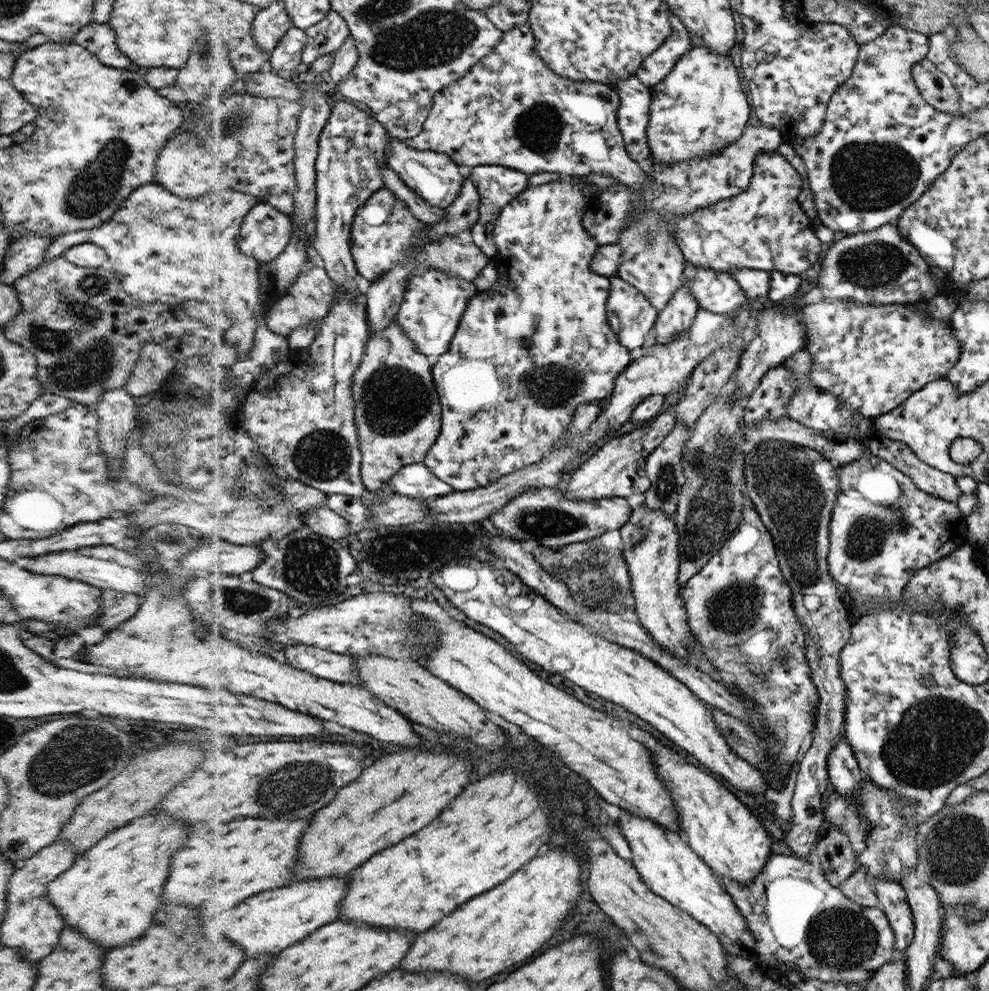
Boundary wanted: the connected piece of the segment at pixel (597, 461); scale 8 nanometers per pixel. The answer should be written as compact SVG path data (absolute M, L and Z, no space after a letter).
M672 404L658 416L654 416L650 422L642 424L642 428L605 441L592 457L585 459L584 465L567 477L563 487L564 498L588 503L592 500L615 496L628 497L646 492L651 486L651 479L646 471L647 459L675 429L675 422L676 404Z

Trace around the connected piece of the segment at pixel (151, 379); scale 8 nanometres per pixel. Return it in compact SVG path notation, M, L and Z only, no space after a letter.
M148 342L142 348L141 358L125 384L134 398L155 392L175 369L176 358L164 344Z

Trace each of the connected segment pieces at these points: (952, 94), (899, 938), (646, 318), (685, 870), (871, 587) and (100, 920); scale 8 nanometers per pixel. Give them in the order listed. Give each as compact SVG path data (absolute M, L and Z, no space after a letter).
M922 59L912 66L915 85L919 87L924 99L936 109L956 115L959 113L961 98L955 90L956 86L930 60Z
M884 874L873 877L873 886L879 907L895 932L895 950L905 951L914 938L914 918L903 886L888 880Z
M617 274L610 278L612 278L612 302L607 302L607 316L612 318L611 330L616 330L616 334L620 334L620 342L624 342L624 346L629 351L638 348L638 346L642 347L649 343L648 335L654 329L659 312L650 305L644 295Z
M622 809L620 828L632 850L632 860L634 866L638 867L640 877L657 895L710 928L722 942L726 953L732 954L737 960L742 958L753 962L755 966L759 964L758 944L748 930L747 922L740 914L735 900L724 890L720 877L708 862L704 862L692 850L692 846L677 830L666 829L656 821L632 815L626 809Z
M865 437L863 441L859 440L864 448L860 458L837 466L842 491L831 517L831 534L828 538L831 546L828 550L828 566L831 567L831 575L838 585L838 590L845 597L844 605L848 609L851 622L863 614L860 597L868 597L868 601L874 605L886 605L888 601L896 601L902 596L916 572L947 557L958 546L972 542L967 530L967 519L955 501L948 501L920 490L903 471L892 466L887 459L872 453L864 441Z
M156 812L136 818L130 824L108 833L86 852L76 855L74 864L48 883L46 896L50 904L54 904L55 909L64 916L66 927L80 930L90 942L104 946L106 951L124 947L132 940L142 938L142 934L152 924L152 918L162 904L162 890L168 878L170 856L182 846L186 832L188 832L188 826L182 826L176 820Z

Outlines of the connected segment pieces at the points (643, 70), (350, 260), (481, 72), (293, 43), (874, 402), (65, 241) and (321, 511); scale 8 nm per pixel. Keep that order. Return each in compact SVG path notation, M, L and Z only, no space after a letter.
M669 10L669 14L672 22L670 38L644 60L638 72L635 73L642 84L647 87L658 85L660 81L663 81L671 73L672 66L675 66L676 62L684 57L684 54L694 49L690 31L682 23L682 19L678 15L674 15L672 10Z
M338 100L333 109L333 114L324 129L324 132L321 136L321 144L320 144L320 154L318 158L318 163L316 164L316 168L318 169L318 210L317 210L317 237L315 238L314 246L316 250L318 250L318 254L324 258L324 262L326 263L326 270L328 270L328 274L334 281L336 281L336 286L344 287L347 292L351 292L355 296L355 298L361 298L361 300L366 301L366 295L362 294L362 290L360 290L360 286L358 286L358 282L356 282L356 278L358 278L358 274L360 274L360 270L358 265L356 264L356 259L352 254L352 228L354 228L354 222L356 222L356 216L358 216L358 212L360 212L360 208L366 204L379 190L382 190L386 186L386 180L384 180L384 168L382 165L386 163L389 157L389 148L390 148L390 139L392 139L392 135L389 133L389 130L384 126L384 123L380 122L374 114L369 114L368 111L365 112L360 108L354 106L354 104L350 103L350 100Z
M526 22L504 32L503 40L492 49L492 53L480 59L458 82L440 93L423 133L404 141L418 150L446 153L464 166L506 166L527 175L543 172L557 172L570 177L586 177L592 173L612 175L632 190L646 191L652 187L652 182L624 144L618 123L619 105L620 98L613 86L560 77L556 70L546 66L546 61L536 53L536 38Z
M292 27L272 52L272 68L290 75L304 62L306 46L308 46L308 31Z
M940 294L932 300L926 300L925 310L900 304L865 305L852 300L828 301L804 304L797 312L797 320L803 325L813 359L812 373L808 378L811 386L838 396L846 408L860 412L860 416L872 423L883 414L904 405L907 398L923 389L924 385L945 378L962 357L960 342L951 325L953 313L959 307L955 298Z
M156 180L138 186L131 196L123 202L113 218L108 219L103 225L90 229L72 231L56 237L52 246L48 248L44 261L62 256L69 247L89 242L102 247L111 260L114 274L122 282L125 294L131 296L136 303L156 303L183 306L188 312L188 300L200 302L200 321L204 323L206 308L226 309L236 320L235 328L230 329L227 335L228 344L236 346L239 350L239 361L249 360L250 354L256 346L257 314L263 306L263 282L261 280L260 260L244 254L239 245L239 233L242 233L244 221L262 200L260 197L237 191L227 187L223 193L215 192L186 198L177 196L166 189Z
M329 506L310 510L306 516L306 528L312 528L314 531L336 540L348 538L352 534L352 522Z

